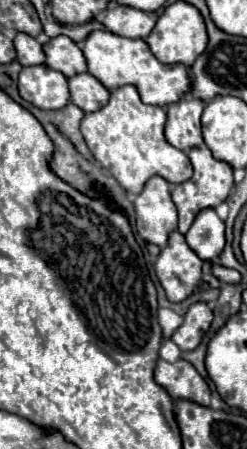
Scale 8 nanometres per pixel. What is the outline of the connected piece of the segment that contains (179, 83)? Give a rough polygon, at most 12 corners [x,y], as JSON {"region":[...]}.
{"region":[[92,31],[82,53],[106,89],[134,85],[142,101],[190,93],[190,69],[160,63],[144,39]]}

